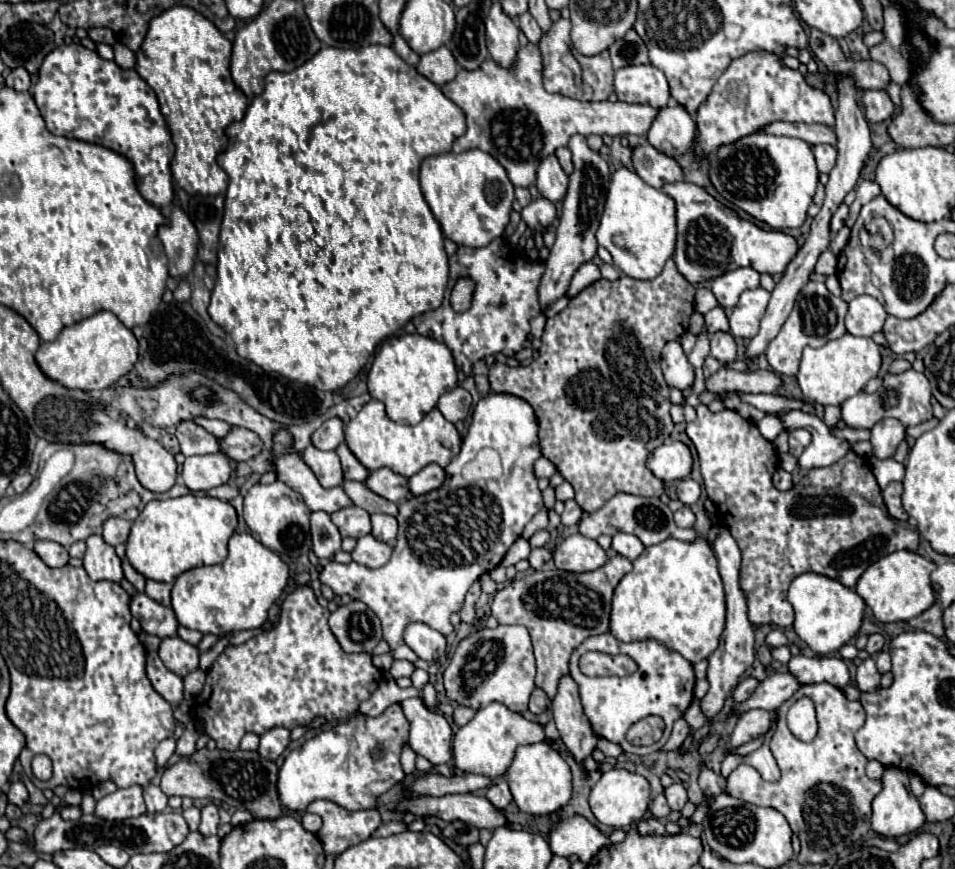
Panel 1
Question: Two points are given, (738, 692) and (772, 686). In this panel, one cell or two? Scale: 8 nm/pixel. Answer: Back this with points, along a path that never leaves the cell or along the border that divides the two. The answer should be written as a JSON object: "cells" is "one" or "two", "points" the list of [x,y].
{"cells":"two","points":[[737,703],[742,703],[746,700],[749,700],[750,696],[754,693],[754,690],[756,690],[756,688],[760,685],[760,682]]}

